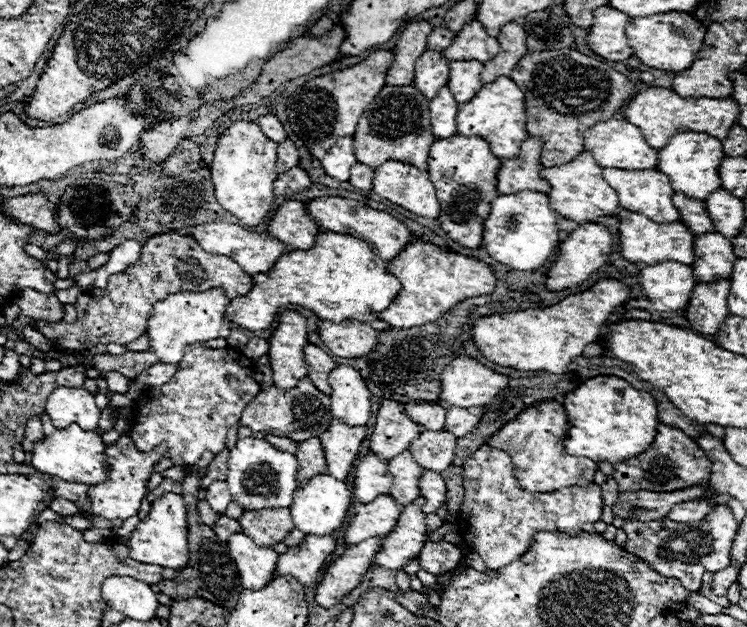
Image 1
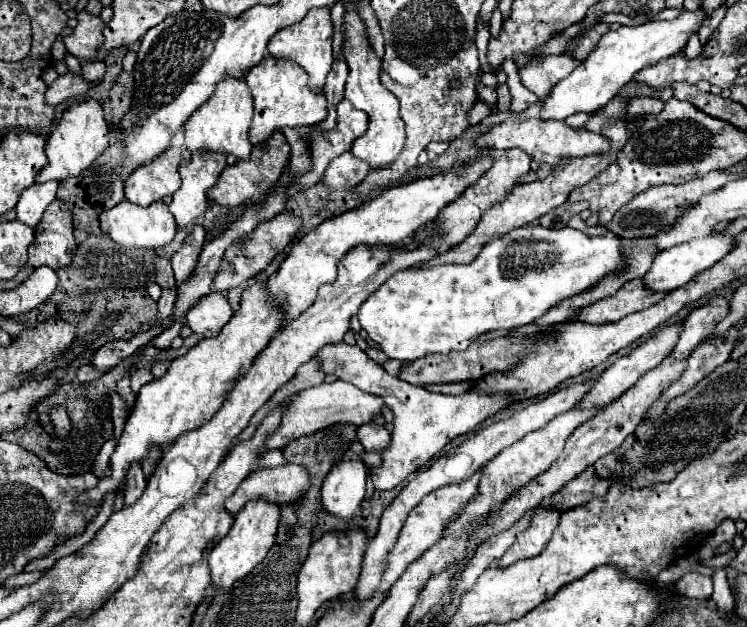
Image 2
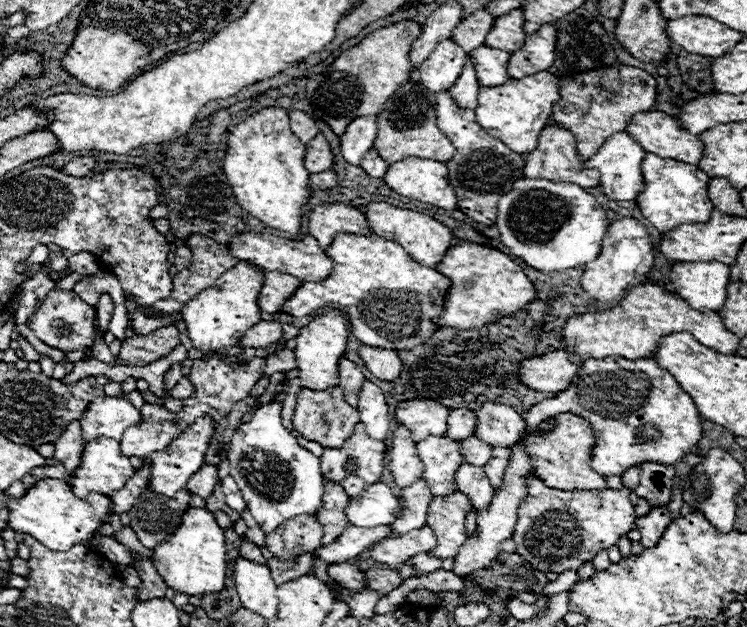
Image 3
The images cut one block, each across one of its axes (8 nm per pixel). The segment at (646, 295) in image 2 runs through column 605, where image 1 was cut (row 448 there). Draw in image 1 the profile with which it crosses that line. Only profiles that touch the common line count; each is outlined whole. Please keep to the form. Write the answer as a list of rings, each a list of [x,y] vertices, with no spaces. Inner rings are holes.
[[[310,438],[306,442],[298,444],[296,458],[300,462],[298,468],[298,484],[304,486],[312,476],[316,474],[326,474],[326,458],[324,458],[324,448],[318,438]]]

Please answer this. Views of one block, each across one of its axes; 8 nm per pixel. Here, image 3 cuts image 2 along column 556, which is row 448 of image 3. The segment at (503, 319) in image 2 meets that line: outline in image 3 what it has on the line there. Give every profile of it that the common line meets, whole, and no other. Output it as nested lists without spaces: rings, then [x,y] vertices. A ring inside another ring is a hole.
[[[280,402],[258,408],[250,420],[232,434],[228,450],[230,476],[242,490],[246,508],[266,534],[274,532],[282,520],[290,520],[300,514],[314,514],[320,508],[324,494],[320,458],[302,448],[296,442],[296,436],[282,426],[280,410]]]

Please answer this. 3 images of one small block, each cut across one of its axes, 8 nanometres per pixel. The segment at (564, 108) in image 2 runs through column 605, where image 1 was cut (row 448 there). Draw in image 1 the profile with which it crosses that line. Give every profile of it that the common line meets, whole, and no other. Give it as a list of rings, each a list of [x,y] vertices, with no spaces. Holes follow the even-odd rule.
[[[70,424],[68,428],[56,430],[52,436],[46,436],[42,442],[34,446],[32,466],[44,474],[50,474],[66,482],[82,482],[82,484],[94,486],[104,482],[110,470],[106,464],[104,450],[106,450],[106,444],[102,442],[98,432],[86,432],[78,424]]]

